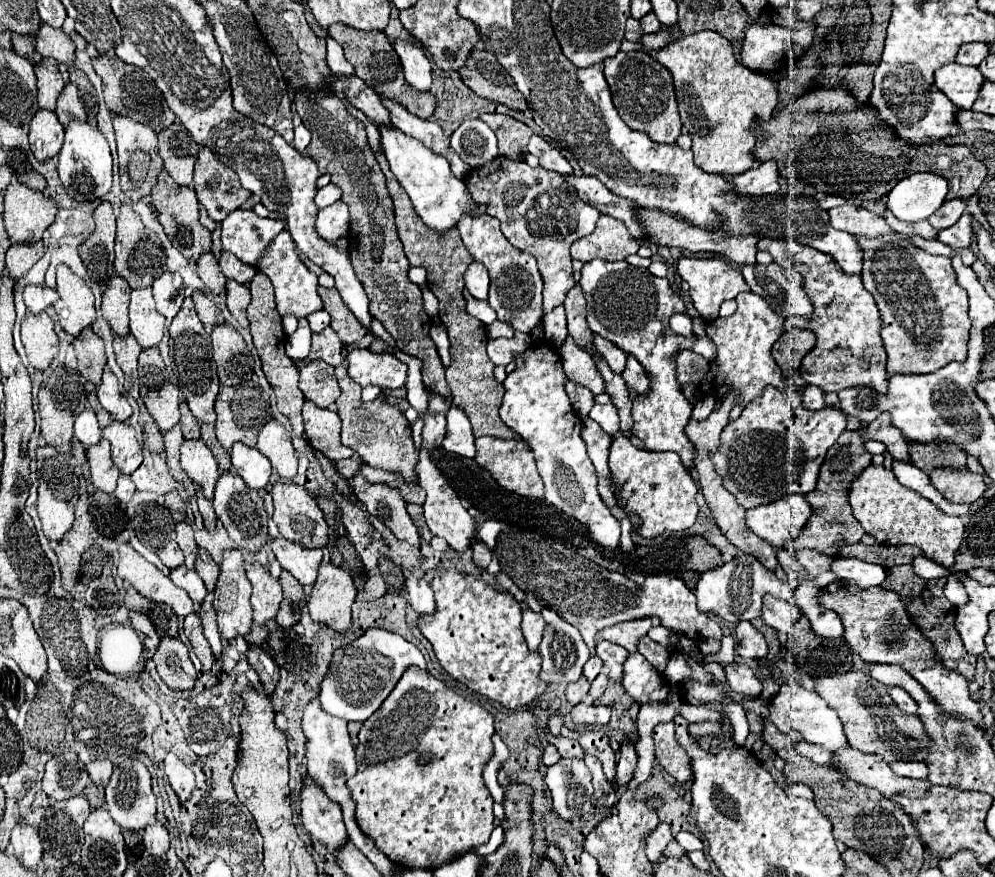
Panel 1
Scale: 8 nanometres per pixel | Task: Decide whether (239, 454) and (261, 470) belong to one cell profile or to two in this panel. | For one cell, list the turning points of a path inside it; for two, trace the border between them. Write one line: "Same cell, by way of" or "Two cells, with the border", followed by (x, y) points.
Same cell, by way of (250, 459)

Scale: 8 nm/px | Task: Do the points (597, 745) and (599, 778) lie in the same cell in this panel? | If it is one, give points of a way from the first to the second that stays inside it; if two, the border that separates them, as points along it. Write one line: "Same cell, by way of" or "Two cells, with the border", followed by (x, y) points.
Two cells, with the border (584, 754), (596, 757), (596, 760), (602, 764), (609, 783), (612, 783)

